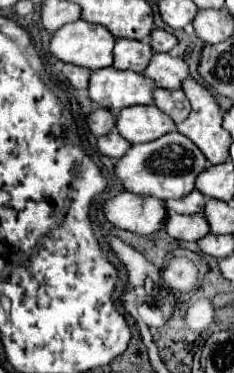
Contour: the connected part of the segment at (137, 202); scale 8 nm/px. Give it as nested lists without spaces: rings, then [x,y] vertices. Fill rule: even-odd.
[[[118,193],[116,197],[108,199],[102,205],[104,217],[118,229],[138,233],[138,235],[150,235],[154,231],[160,231],[166,219],[166,209],[162,209],[164,201],[158,201],[156,197],[134,197],[134,193]]]

